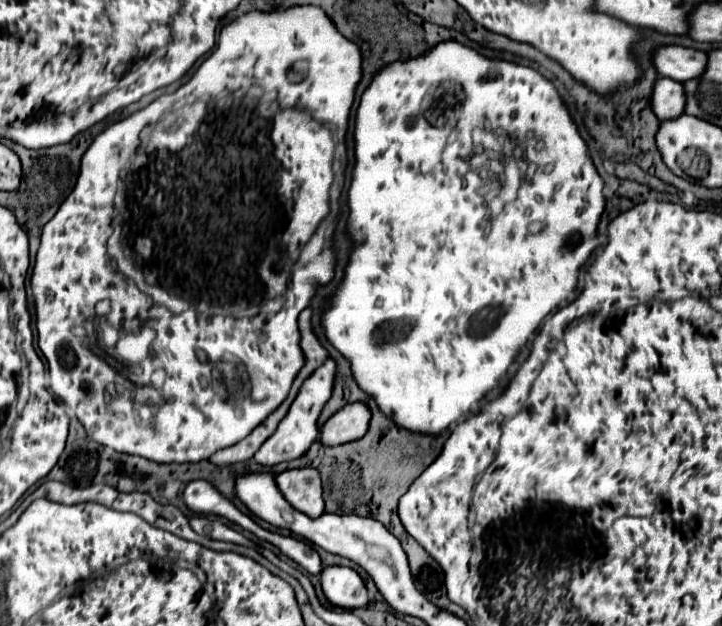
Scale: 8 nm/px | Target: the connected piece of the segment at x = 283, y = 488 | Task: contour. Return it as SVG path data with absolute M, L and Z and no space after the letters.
M311 467L289 469L275 475L275 483L283 497L301 513L309 517L319 517L325 513L323 491L319 489L321 485L319 471Z

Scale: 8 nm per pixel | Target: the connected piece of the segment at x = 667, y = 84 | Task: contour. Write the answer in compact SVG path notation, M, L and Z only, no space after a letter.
M667 77L657 79L651 107L653 107L655 115L659 117L659 121L677 119L677 115L683 115L683 105L685 105L683 95L685 95L683 83L667 79Z

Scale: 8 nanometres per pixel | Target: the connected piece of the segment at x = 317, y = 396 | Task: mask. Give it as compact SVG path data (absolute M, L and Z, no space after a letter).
M327 359L301 387L297 399L293 401L287 417L279 423L277 431L261 445L261 449L255 453L255 461L259 465L265 465L265 467L273 467L277 463L283 463L283 461L293 461L293 459L299 459L303 457L309 447L313 445L313 441L319 437L319 429L317 429L317 421L319 421L319 415L325 407L325 403L331 399L331 393L333 393L333 385L335 385L335 375L337 375L337 363L333 359Z

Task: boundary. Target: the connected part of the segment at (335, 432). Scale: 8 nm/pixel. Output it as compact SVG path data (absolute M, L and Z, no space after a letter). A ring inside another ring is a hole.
M349 403L337 411L321 429L325 445L343 445L363 437L369 429L371 411L365 403Z

